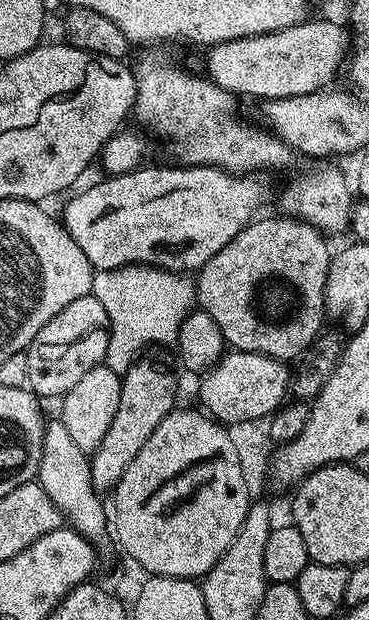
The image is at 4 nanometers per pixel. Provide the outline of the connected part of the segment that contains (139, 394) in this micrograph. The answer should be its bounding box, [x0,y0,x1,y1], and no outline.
[90,357,176,491]

